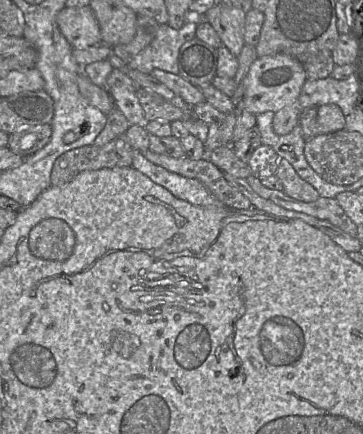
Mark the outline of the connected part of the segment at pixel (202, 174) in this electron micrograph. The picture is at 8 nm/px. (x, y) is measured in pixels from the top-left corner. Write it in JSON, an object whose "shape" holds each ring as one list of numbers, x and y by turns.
{"shape":[[150,150,141,152,151,163,169,172,200,181,225,207,233,210,248,210,251,202,225,179,224,173,207,157,200,160,174,159]]}

